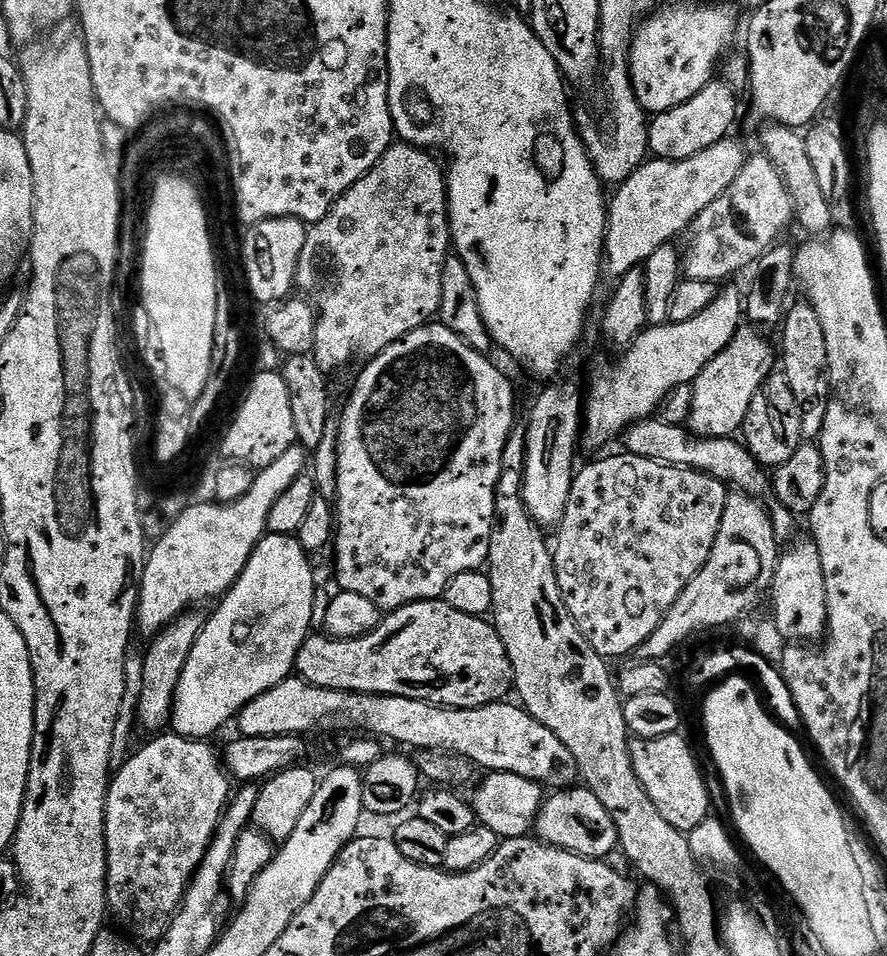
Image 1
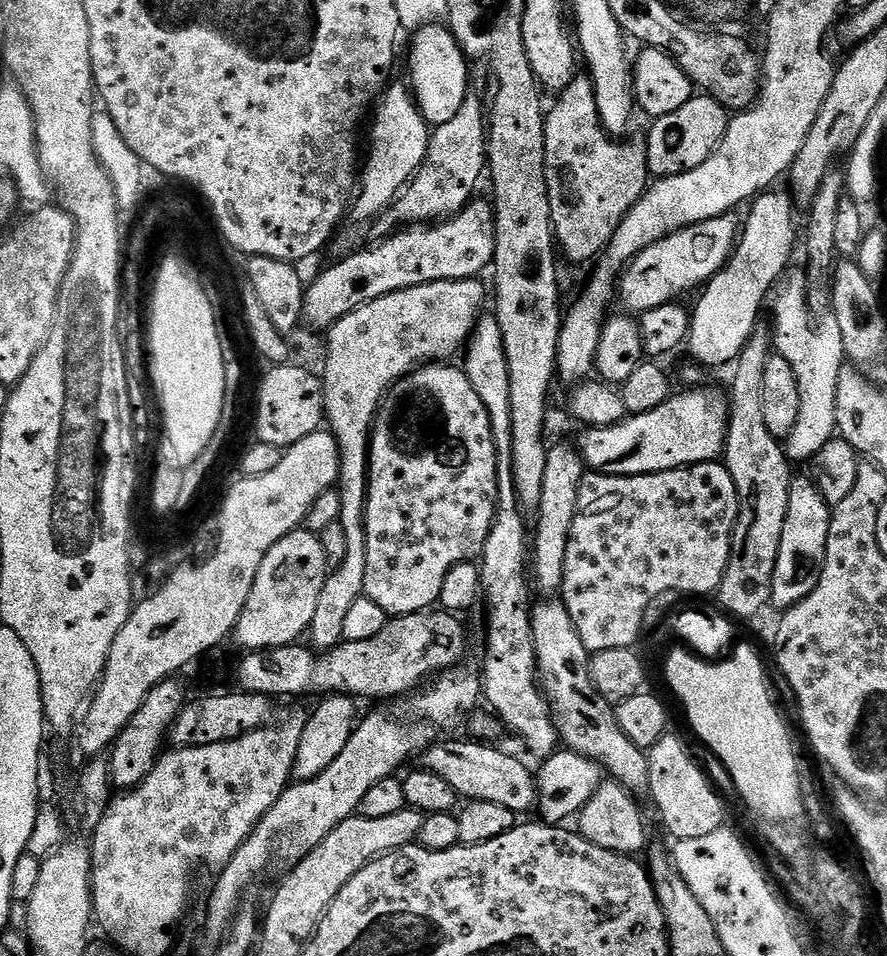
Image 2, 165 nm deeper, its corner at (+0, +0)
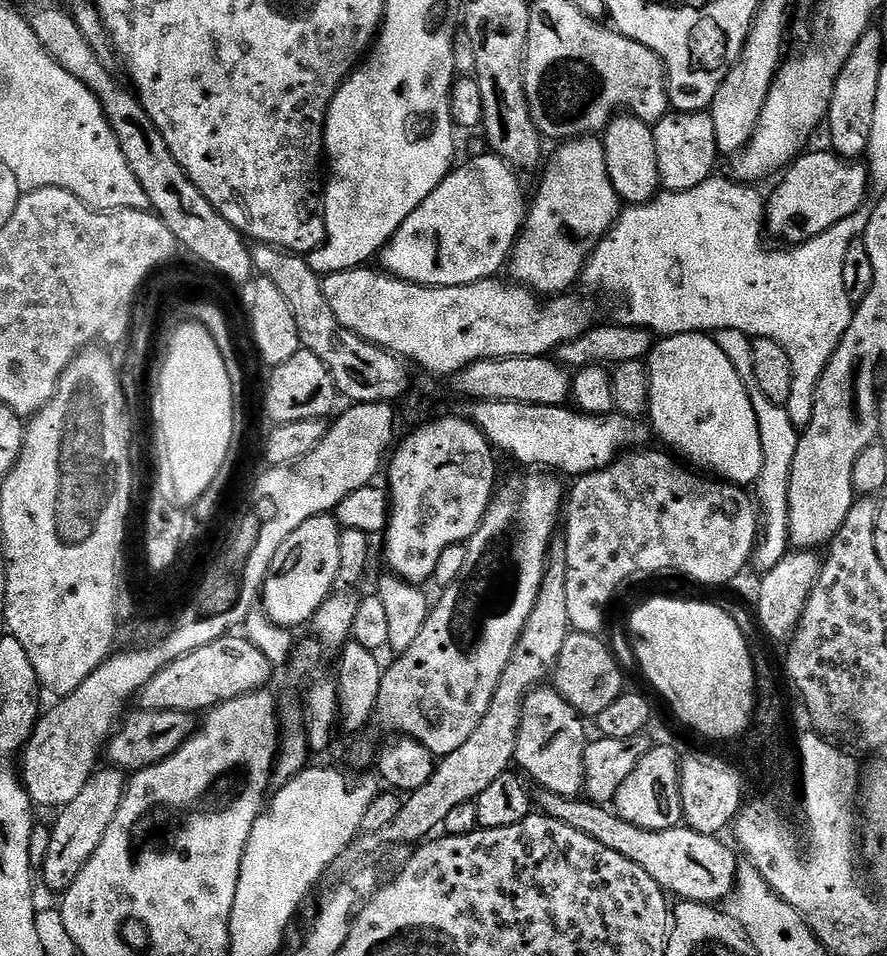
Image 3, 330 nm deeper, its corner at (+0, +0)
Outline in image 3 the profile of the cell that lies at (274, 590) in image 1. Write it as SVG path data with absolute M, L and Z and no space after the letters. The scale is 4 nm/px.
M335 515L315 516L286 542L282 542L282 550L274 554L274 562L268 571L262 593L262 611L280 628L299 629L299 624L307 625L317 610L333 595L338 578L338 542L342 529L336 522Z

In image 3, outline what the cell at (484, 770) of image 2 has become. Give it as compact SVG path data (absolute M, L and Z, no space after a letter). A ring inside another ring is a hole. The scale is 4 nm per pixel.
M544 792L539 797L543 811L558 822L566 822L566 826L574 826L574 830L582 830L594 842L602 842L602 846L610 846L622 858L630 858L665 893L679 898L684 902L694 904L719 905L731 897L736 886L737 853L723 844L723 839L706 834L698 834L692 828L681 826L679 828L667 828L666 830L642 830L642 826L634 826L634 822L626 822L621 816L617 816L611 807L602 804L593 804L587 798L573 798ZM736 855L736 856L735 856ZM673 892L673 893L672 893Z

